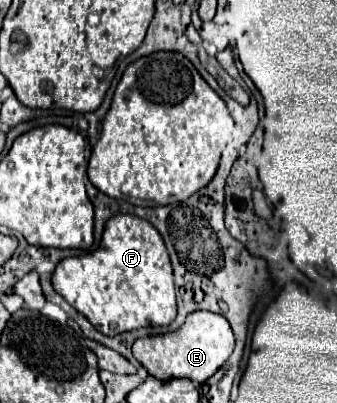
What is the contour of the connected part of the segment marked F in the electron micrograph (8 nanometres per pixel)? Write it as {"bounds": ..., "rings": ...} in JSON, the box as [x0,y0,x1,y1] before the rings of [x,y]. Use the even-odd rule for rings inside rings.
{"bounds":[53,214,177,336],"rings":[[[131,214],[107,220],[95,252],[63,258],[53,272],[53,288],[107,336],[141,326],[167,326],[177,314],[173,270],[163,238],[153,224]]]}

